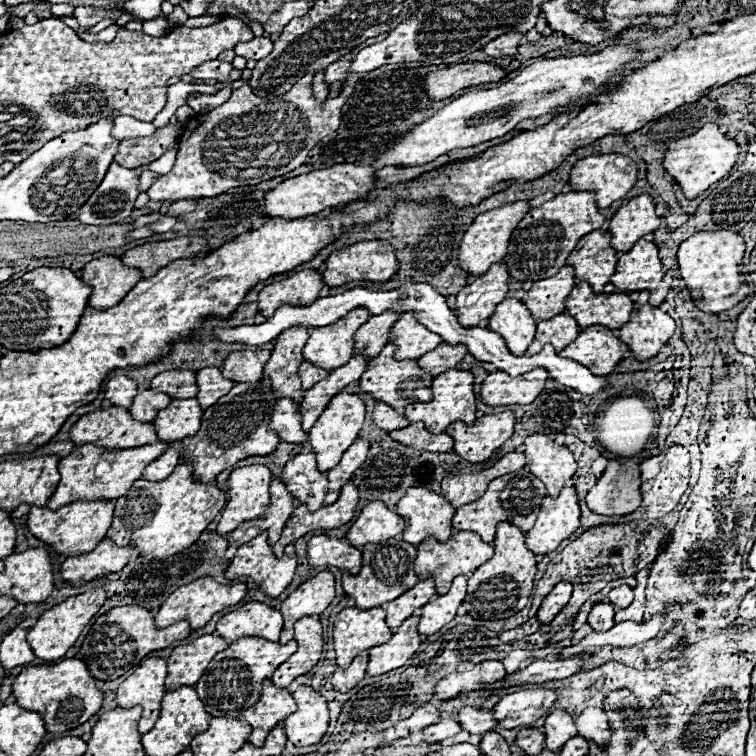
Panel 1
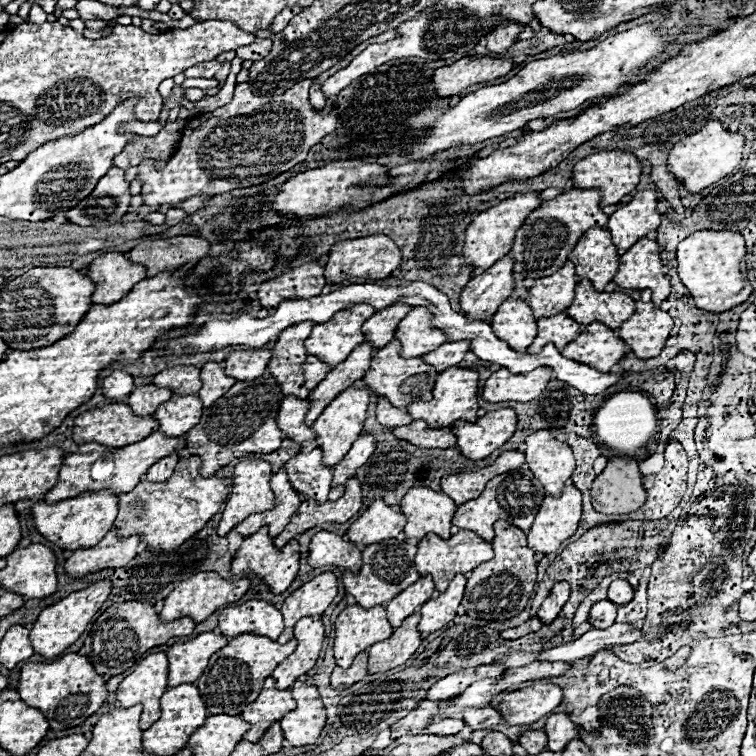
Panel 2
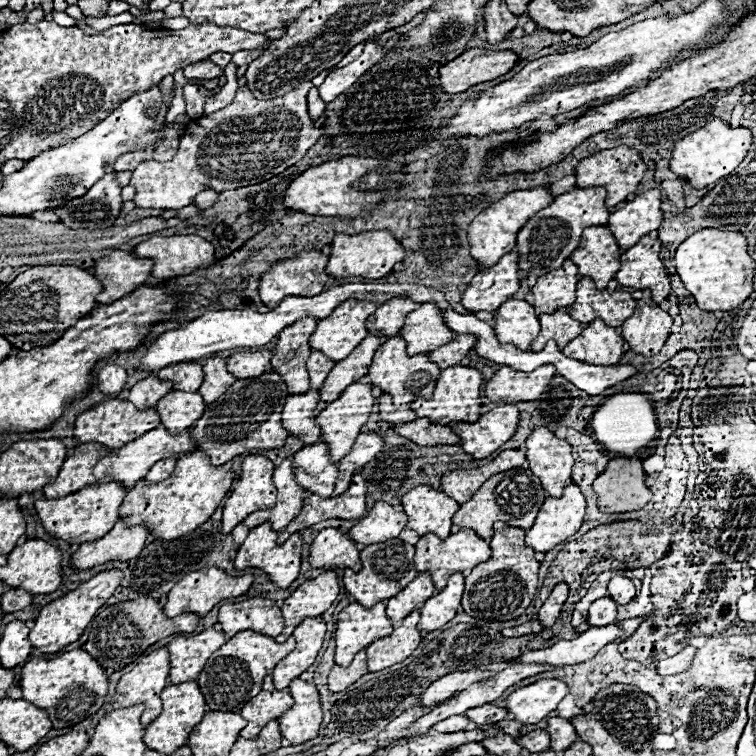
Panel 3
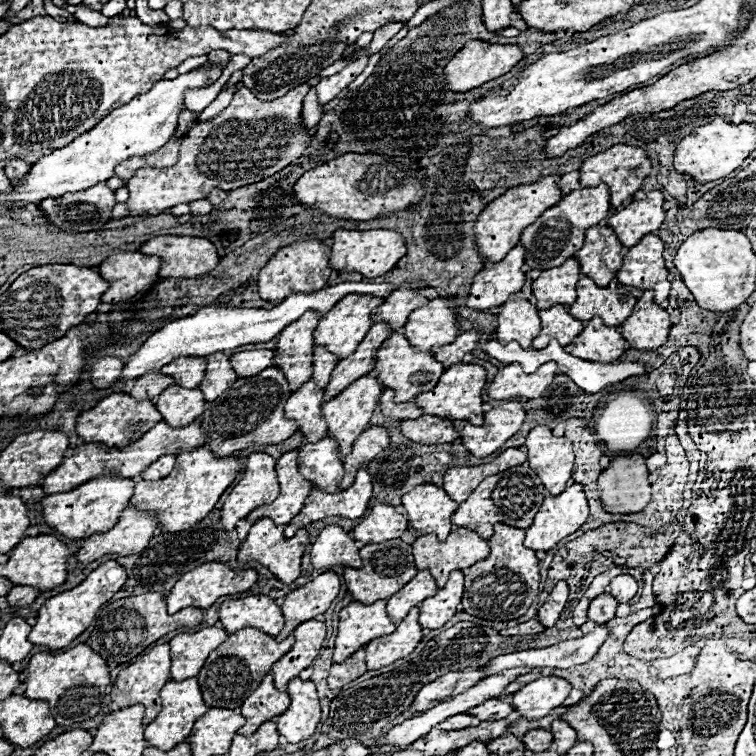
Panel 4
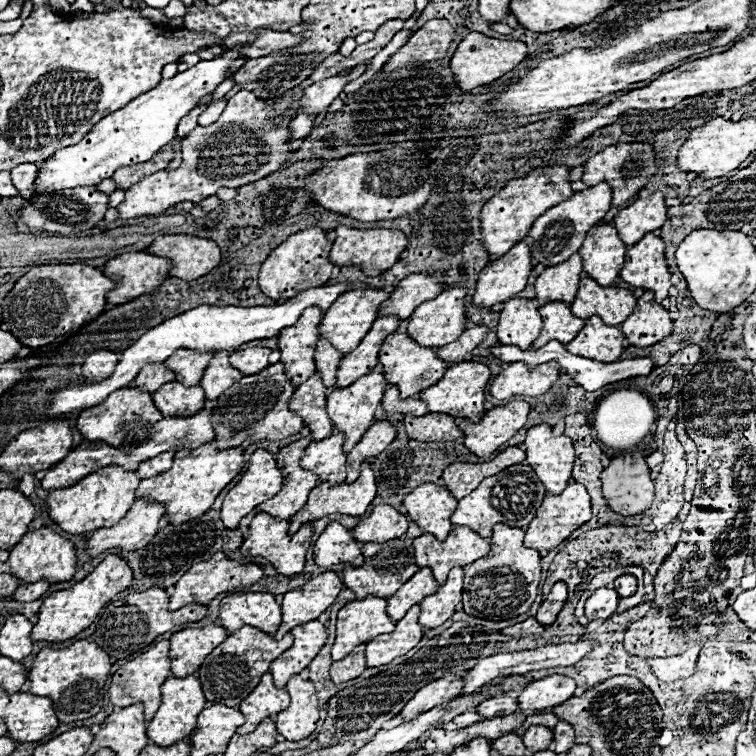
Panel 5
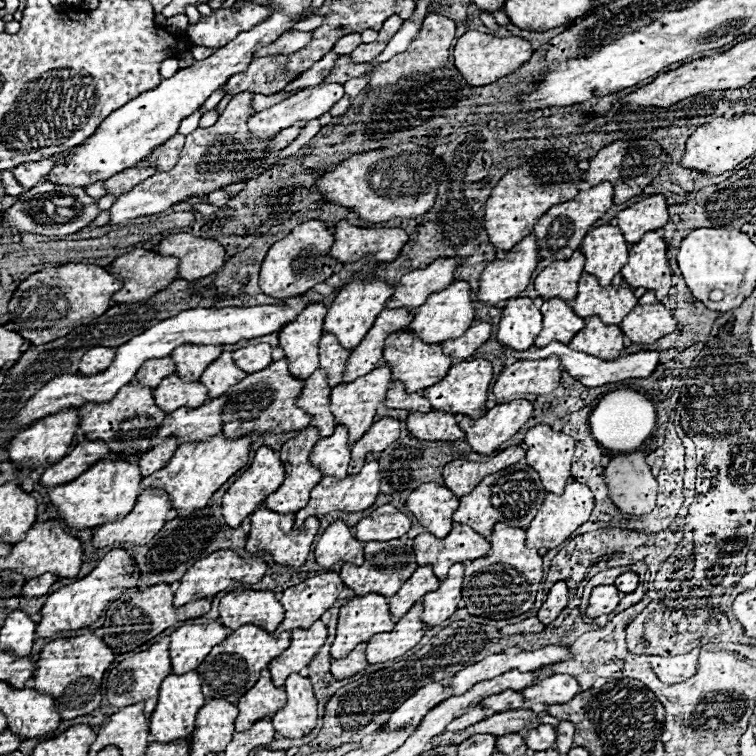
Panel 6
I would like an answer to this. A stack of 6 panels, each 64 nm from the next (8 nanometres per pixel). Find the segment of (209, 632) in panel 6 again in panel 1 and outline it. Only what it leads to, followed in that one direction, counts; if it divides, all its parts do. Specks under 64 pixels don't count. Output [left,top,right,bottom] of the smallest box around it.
[166,634,228,690]

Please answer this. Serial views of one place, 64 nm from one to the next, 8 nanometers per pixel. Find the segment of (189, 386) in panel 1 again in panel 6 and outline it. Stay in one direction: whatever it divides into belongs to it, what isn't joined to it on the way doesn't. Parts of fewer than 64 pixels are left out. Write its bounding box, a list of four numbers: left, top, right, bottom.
[170,346,224,382]

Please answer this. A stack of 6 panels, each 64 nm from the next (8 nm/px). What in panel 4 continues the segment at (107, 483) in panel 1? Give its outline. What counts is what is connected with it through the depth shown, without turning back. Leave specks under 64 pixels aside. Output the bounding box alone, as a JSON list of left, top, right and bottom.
[42,420,204,494]

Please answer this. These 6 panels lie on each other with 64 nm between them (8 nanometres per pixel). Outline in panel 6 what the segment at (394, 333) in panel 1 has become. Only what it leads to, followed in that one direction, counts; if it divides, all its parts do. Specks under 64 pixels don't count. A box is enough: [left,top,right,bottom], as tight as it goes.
[408,282,474,344]

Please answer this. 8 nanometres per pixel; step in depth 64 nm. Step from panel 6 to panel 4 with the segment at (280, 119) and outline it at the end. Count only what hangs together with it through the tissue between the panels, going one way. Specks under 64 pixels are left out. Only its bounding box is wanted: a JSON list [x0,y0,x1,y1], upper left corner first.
[314,54,370,106]

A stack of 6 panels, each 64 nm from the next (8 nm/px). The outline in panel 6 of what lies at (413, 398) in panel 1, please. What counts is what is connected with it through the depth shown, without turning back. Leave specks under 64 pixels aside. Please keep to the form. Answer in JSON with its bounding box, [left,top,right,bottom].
[382,330,452,394]

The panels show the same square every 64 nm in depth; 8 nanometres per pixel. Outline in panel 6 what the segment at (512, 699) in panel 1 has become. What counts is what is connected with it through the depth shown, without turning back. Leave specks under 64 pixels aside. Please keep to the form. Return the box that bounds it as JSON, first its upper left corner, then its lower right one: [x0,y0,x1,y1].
[522,674,578,708]

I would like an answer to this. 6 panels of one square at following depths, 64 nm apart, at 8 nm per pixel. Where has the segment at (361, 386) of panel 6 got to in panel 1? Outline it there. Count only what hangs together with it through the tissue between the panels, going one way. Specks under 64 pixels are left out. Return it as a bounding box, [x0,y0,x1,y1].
[308,394,366,472]

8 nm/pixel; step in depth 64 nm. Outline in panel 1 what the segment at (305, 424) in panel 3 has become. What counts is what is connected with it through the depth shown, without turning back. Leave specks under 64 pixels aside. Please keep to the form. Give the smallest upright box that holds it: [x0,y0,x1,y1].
[270,398,308,444]

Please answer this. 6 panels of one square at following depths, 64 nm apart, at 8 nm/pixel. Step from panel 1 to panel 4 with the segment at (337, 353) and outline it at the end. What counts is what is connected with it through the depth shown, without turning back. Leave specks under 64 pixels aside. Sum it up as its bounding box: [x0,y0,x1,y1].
[314,294,382,360]

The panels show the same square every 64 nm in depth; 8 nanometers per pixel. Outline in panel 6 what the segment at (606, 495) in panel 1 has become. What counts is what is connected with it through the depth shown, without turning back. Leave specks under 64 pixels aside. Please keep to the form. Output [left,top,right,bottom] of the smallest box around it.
[604,452,658,516]

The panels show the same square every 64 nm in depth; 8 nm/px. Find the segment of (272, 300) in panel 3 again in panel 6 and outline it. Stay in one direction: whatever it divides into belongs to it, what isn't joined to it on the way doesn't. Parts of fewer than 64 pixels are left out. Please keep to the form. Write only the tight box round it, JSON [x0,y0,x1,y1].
[258,220,338,300]

